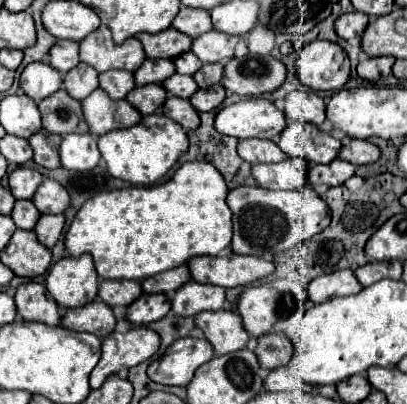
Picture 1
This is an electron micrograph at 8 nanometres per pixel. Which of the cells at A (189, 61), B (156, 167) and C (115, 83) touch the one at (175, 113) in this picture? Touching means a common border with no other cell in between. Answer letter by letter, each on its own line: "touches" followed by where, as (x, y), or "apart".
A: apart
B: touches (173, 119)
C: apart

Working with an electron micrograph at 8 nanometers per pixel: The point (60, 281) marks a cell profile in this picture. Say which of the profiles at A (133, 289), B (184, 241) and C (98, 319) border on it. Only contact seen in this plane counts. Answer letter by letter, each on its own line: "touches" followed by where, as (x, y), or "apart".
A: touches (97, 289)
B: touches (92, 260)
C: touches (83, 304)

